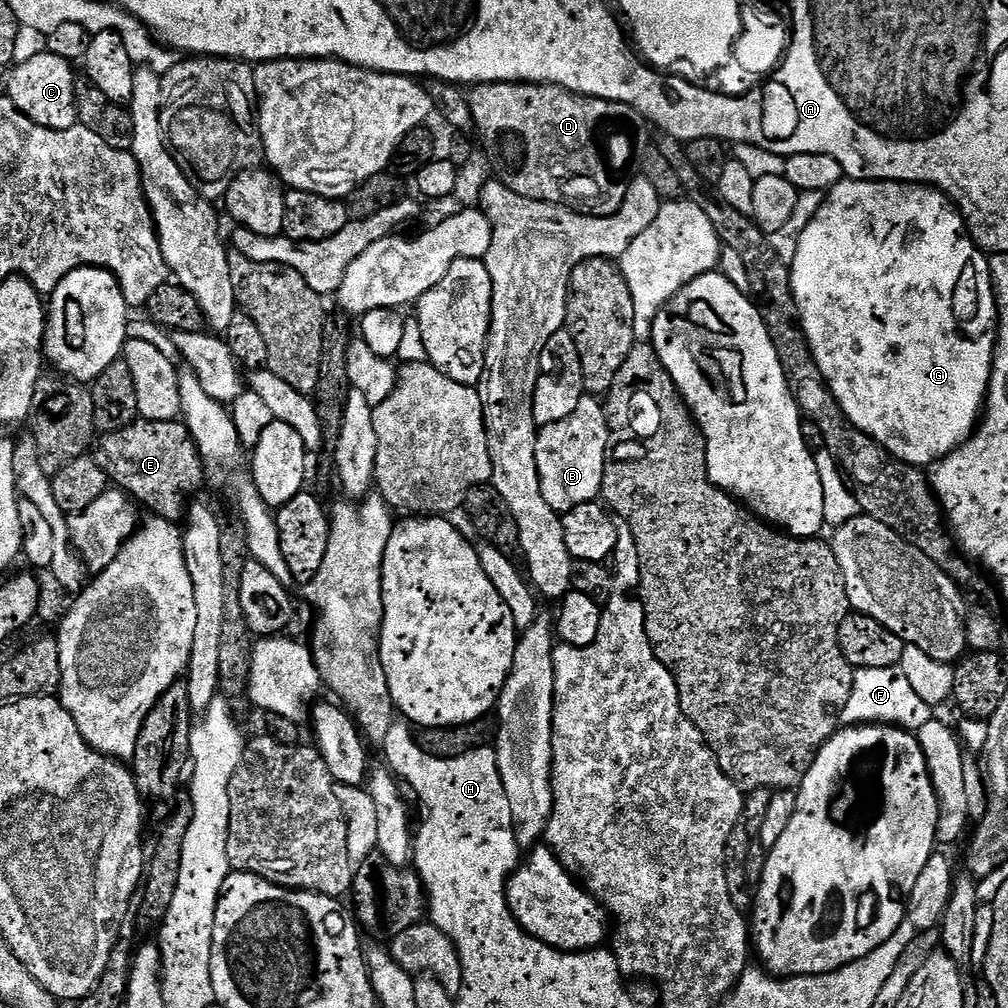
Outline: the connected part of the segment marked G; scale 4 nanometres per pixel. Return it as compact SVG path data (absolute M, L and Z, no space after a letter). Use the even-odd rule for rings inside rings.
M843 179L826 194L826 199L814 214L810 226L798 238L798 254L790 266L792 293L800 307L800 325L808 339L818 370L828 383L828 389L842 406L848 423L866 435L880 441L890 455L913 466L935 465L954 449L966 443L978 427L986 404L988 384L992 381L992 359L996 356L998 313L996 289L992 287L992 265L989 257L976 245L959 207L943 192L932 186L897 184L890 180Z

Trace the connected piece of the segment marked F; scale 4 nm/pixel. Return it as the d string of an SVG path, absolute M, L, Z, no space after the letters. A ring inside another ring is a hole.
M899 667L858 668L852 674L850 702L846 702L846 710L842 710L840 718L848 726L895 726L905 730L917 730L934 719L934 708L933 705L922 702L918 694L914 694L914 689L910 687L906 674L902 674Z

